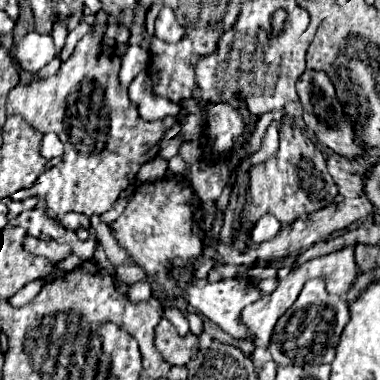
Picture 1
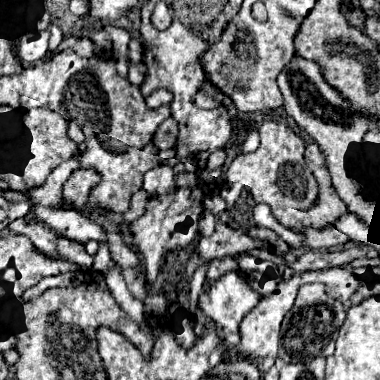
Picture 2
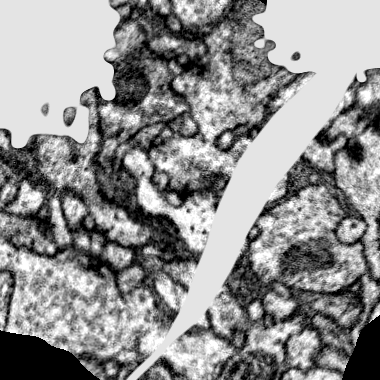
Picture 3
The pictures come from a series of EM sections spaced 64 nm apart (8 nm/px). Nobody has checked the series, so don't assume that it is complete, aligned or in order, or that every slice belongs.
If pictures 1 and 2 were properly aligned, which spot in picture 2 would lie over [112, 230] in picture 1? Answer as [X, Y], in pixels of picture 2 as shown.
[118, 238]

